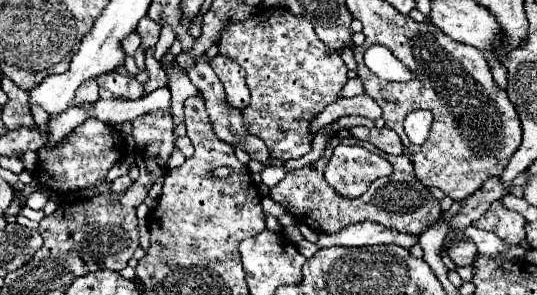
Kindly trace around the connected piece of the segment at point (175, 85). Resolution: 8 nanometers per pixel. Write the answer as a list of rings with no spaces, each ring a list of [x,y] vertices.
[[[174,63],[168,67],[168,89],[172,93],[172,117],[174,123],[180,125],[184,121],[184,101],[192,95],[198,95],[198,87],[188,79],[188,75],[174,67]]]

